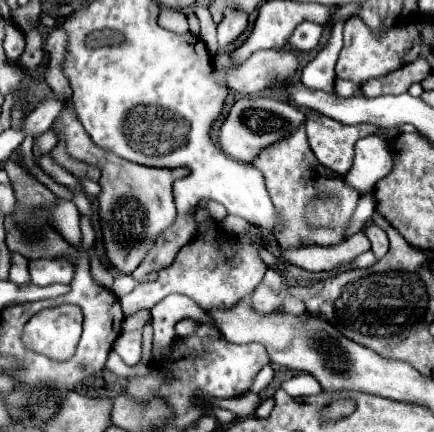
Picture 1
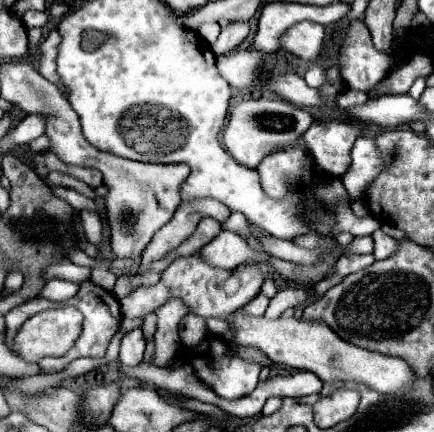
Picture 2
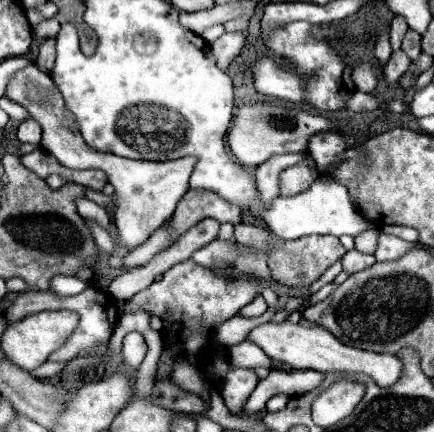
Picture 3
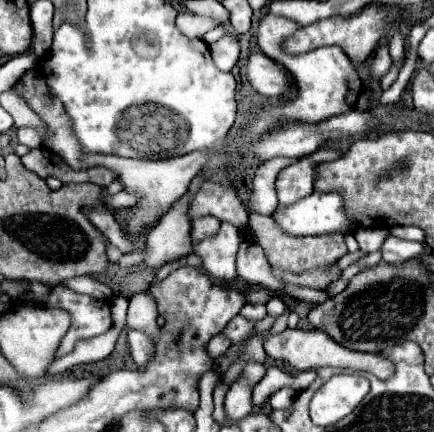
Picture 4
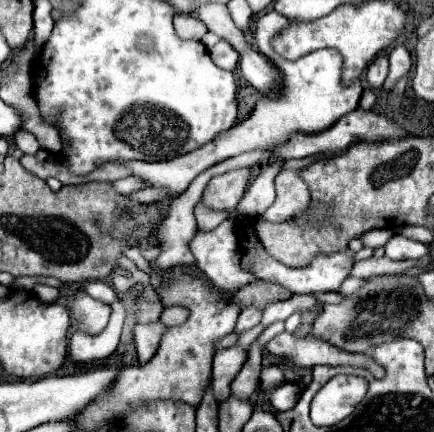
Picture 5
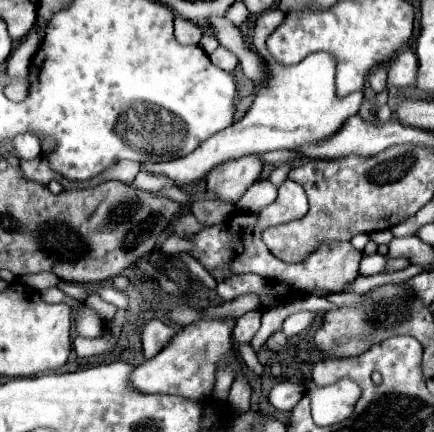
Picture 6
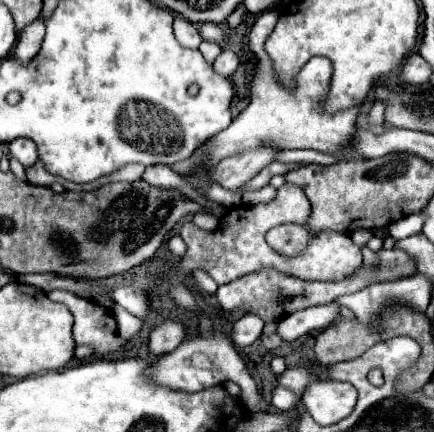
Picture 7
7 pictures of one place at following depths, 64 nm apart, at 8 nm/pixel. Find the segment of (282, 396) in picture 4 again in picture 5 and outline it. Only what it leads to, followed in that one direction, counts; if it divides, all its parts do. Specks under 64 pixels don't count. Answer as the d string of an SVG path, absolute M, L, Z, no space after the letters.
M282 382L270 392L270 402L276 410L284 412L296 404L296 400L300 398L300 392L302 388L296 382Z

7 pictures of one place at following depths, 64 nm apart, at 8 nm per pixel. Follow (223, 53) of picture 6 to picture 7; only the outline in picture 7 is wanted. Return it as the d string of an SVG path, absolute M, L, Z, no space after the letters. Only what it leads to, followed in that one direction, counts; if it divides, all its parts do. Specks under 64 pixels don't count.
M222 50L222 54L214 62L214 70L228 78L238 68L238 64L240 64L240 60L238 60L238 56L232 50Z

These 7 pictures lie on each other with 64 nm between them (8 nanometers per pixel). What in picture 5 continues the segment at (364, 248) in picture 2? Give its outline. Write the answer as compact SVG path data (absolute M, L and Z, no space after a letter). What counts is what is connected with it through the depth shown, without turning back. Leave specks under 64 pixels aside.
M370 230L370 232L366 232L366 234L362 234L360 236L360 240L364 242L364 246L370 246L370 248L380 248L380 246L384 246L388 240L390 240L390 236L392 236L394 232L392 230Z

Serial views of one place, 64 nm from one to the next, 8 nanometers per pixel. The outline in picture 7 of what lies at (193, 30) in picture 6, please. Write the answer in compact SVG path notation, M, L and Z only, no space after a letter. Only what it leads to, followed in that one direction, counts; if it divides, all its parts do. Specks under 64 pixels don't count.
M176 16L176 20L174 20L174 34L176 34L178 42L188 48L198 48L202 42L202 36L200 36L196 24L192 24L190 20L184 20L182 16Z

